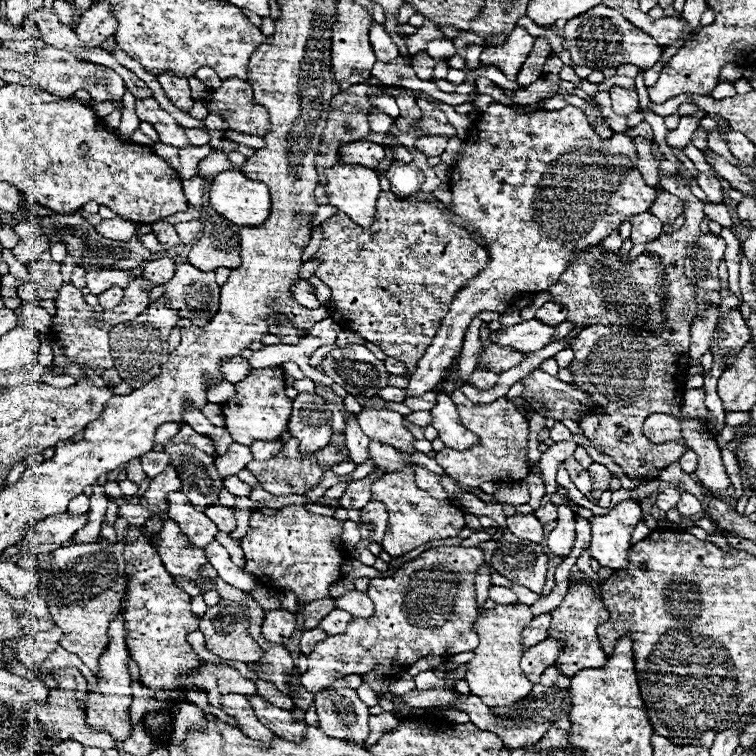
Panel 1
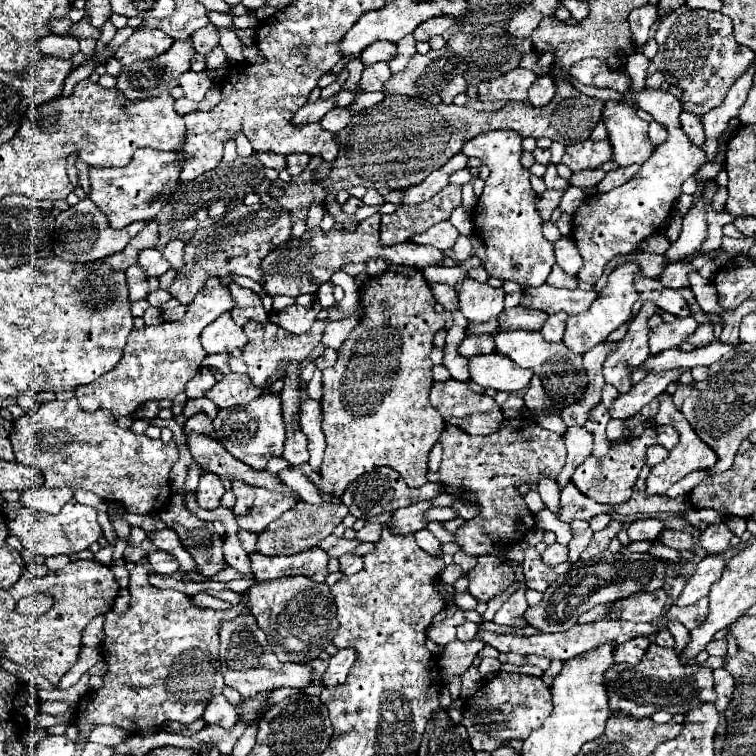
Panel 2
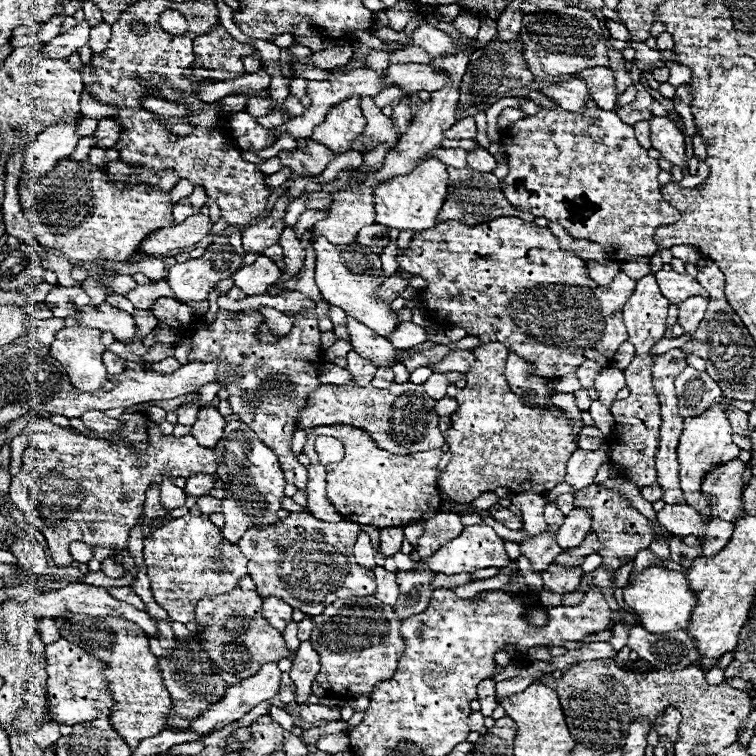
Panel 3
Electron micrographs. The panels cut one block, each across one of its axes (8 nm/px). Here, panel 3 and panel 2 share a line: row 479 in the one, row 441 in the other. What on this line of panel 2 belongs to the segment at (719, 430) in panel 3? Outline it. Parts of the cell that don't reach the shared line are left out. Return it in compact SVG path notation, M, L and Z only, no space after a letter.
M662 392L660 396L658 396L658 402L660 402L660 408L658 408L658 414L656 414L656 424L670 424L670 426L674 426L676 430L678 430L678 434L680 434L680 442L670 450L670 456L664 460L664 462L660 462L660 464L656 464L652 470L650 470L650 474L648 474L648 478L646 478L646 492L648 494L664 494L674 482L678 482L680 478L684 478L688 472L692 472L692 470L698 470L698 468L712 468L712 464L716 464L716 452L712 452L712 448L708 448L708 444L704 444L698 436L696 436L696 432L692 430L692 426L688 424L688 420L682 416L682 412L680 410L676 410L676 406L672 404L672 396L668 394L668 392Z

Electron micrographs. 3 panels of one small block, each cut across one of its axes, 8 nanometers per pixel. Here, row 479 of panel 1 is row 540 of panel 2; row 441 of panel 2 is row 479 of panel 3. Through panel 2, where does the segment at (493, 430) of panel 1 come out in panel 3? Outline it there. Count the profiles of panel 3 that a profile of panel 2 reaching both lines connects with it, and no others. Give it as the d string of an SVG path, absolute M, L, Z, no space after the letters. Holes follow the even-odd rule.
M500 342L480 344L472 350L478 358L466 374L466 388L458 390L458 408L450 416L452 426L444 432L450 444L452 460L440 474L440 490L454 502L472 502L482 492L504 486L514 494L546 494L564 482L564 470L570 454L576 450L572 426L566 414L542 412L526 406L510 392L504 378L506 346ZM540 486L542 490L532 490Z

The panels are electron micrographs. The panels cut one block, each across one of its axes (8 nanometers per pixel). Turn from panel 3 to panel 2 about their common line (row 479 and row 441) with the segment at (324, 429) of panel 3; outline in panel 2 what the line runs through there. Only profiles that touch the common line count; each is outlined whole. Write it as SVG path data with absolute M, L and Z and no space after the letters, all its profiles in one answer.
M388 264L388 268L384 270L384 274L380 276L370 276L368 284L364 284L364 288L360 288L360 306L362 306L362 316L360 316L360 324L350 332L348 340L338 348L338 360L332 368L324 368L322 370L322 386L324 386L324 396L320 400L322 406L322 430L326 436L326 452L324 452L324 462L320 466L320 492L324 494L332 494L332 496L342 496L344 488L348 488L350 482L354 482L358 476L362 476L364 472L370 472L378 466L392 466L394 470L398 470L408 486L422 486L428 482L428 452L430 448L438 442L442 430L444 430L444 418L440 416L440 412L430 404L428 400L428 392L432 386L432 360L430 360L430 350L434 348L434 334L438 330L442 330L446 326L446 318L444 314L436 312L436 300L432 296L432 290L424 278L424 274L418 268L412 266L398 266L398 264Z

